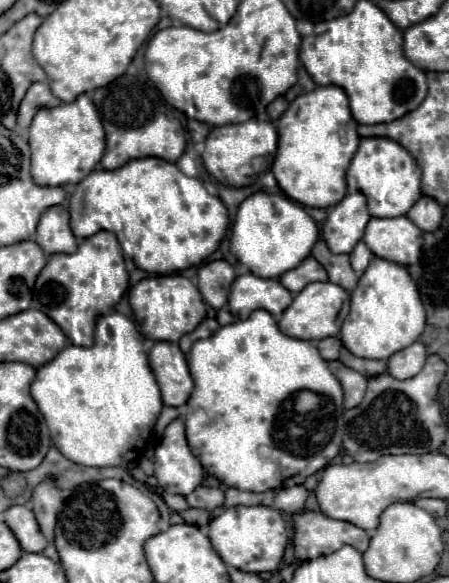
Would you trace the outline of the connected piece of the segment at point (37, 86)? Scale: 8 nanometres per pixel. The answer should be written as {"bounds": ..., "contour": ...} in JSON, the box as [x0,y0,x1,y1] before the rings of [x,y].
{"bounds":[17,81,61,129],"contour":[[[47,81],[33,83],[27,89],[27,93],[25,93],[23,101],[21,101],[21,107],[19,107],[19,113],[17,113],[17,125],[21,129],[27,129],[31,125],[31,119],[37,113],[37,109],[41,109],[41,107],[57,107],[59,103],[61,101],[51,93]]]}

